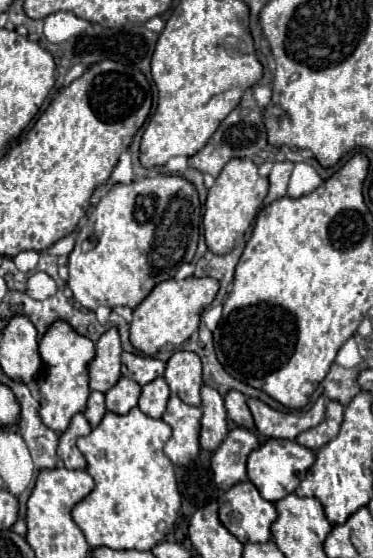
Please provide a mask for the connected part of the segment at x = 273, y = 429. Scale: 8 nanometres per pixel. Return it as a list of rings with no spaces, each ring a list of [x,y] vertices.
[[[319,396],[313,408],[295,414],[283,414],[279,410],[269,408],[267,404],[261,404],[259,400],[247,400],[247,404],[253,412],[257,430],[267,438],[295,440],[301,432],[315,428],[325,418],[325,396]]]

